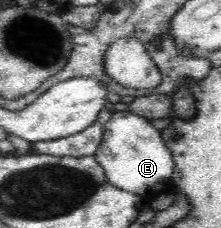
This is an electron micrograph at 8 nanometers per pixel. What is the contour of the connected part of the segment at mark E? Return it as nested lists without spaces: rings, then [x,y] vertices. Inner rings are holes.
[[[130,110],[113,112],[102,129],[102,142],[94,157],[104,169],[110,184],[139,197],[151,192],[162,192],[164,188],[170,190],[174,157],[162,139],[162,133],[148,119]]]

